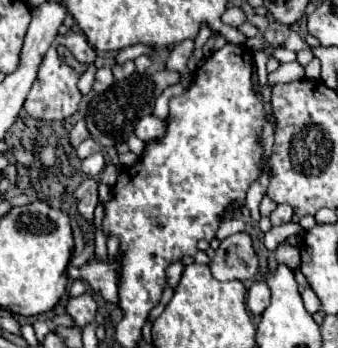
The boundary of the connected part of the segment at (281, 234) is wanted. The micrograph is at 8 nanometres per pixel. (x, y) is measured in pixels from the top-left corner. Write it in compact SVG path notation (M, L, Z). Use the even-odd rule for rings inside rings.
M285 223L285 225L279 225L279 227L273 227L267 235L265 235L265 239L263 239L263 243L265 243L265 247L269 249L269 251L273 251L281 241L285 241L287 237L293 237L293 235L297 235L301 231L301 225L295 225L295 223Z

